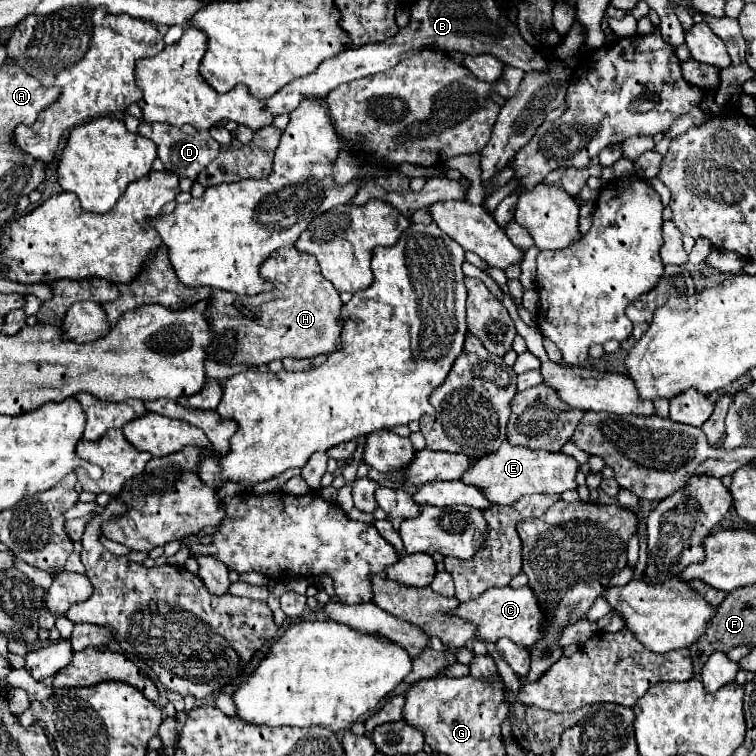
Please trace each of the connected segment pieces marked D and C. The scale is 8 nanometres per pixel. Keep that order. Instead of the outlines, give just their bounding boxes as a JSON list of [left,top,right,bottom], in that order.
[[138,121,220,179],[452,587,542,647]]

